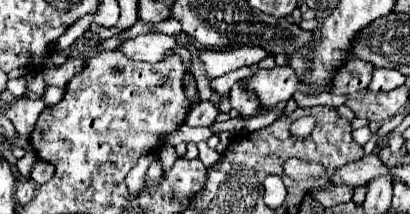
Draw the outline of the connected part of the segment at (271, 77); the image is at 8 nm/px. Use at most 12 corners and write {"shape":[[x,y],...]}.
{"shape":[[289,65],[257,69],[245,79],[263,107],[291,99],[301,89]]}

